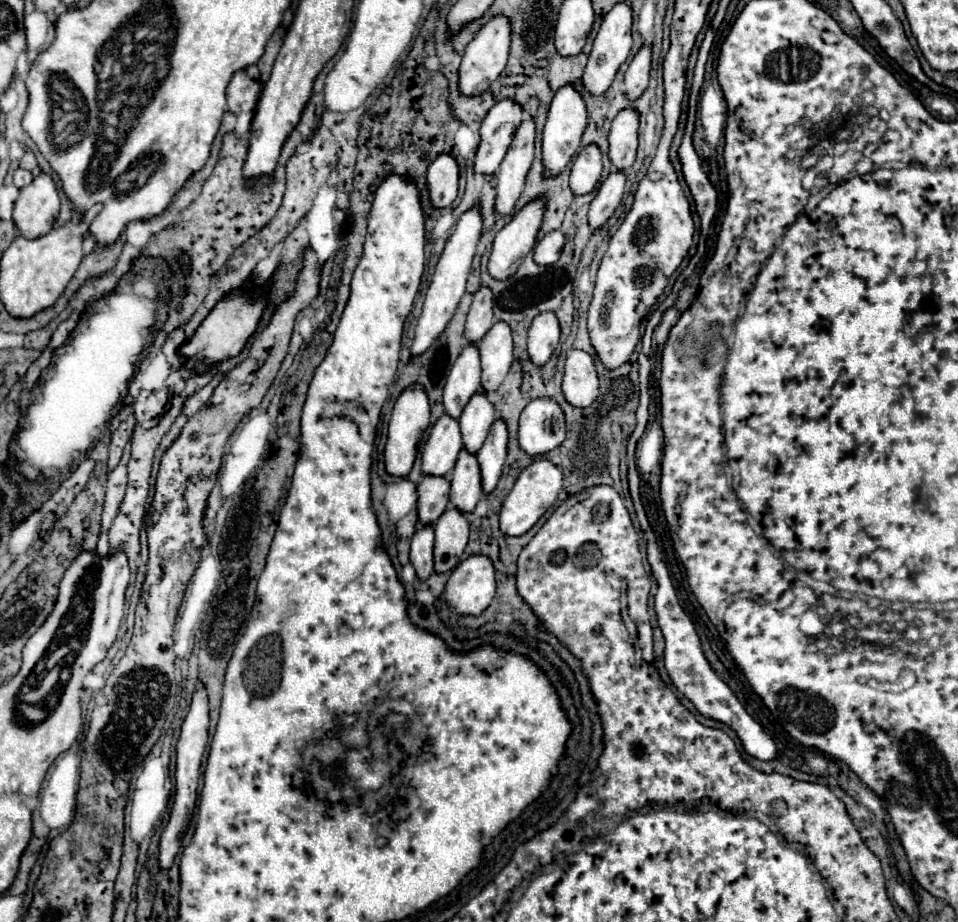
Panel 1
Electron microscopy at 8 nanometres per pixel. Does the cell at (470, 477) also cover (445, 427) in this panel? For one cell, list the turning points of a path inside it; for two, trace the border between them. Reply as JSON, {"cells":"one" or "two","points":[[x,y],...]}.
{"cells":"two","points":[[448,477],[450,475],[450,472],[452,472],[454,466],[456,465],[459,453],[463,449]]}

